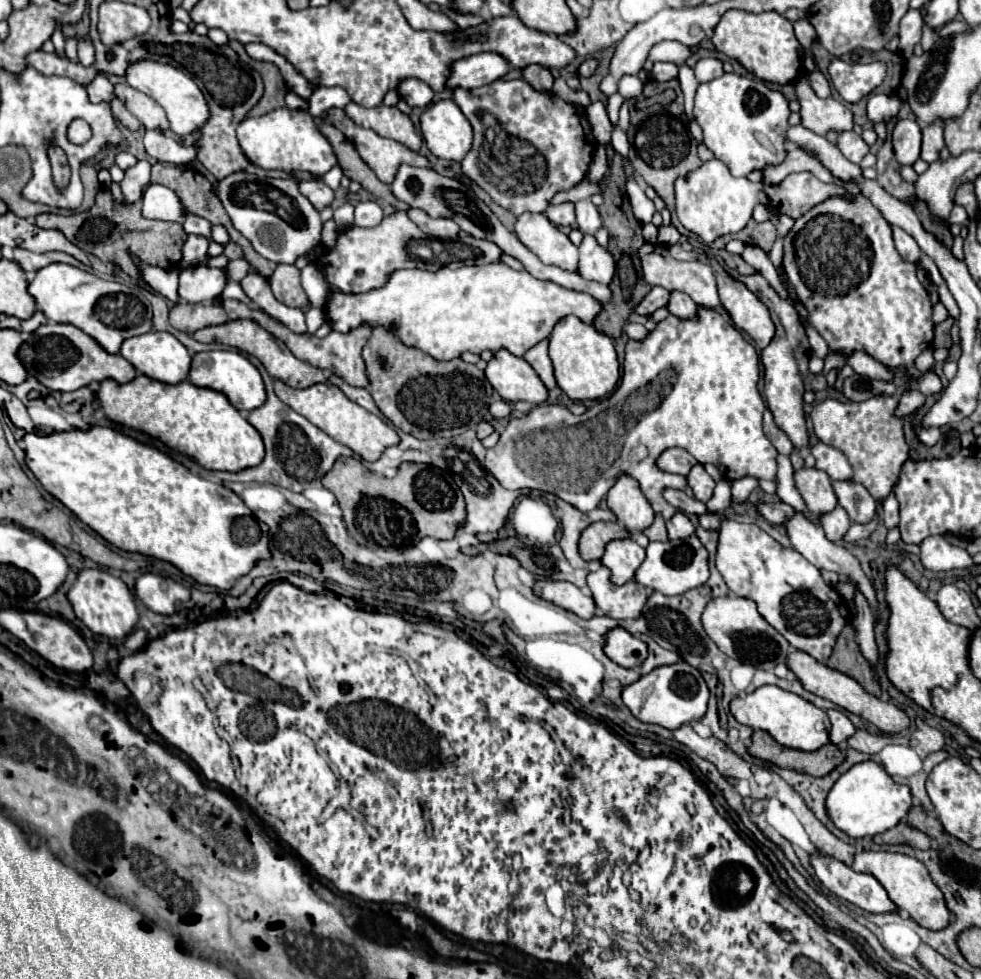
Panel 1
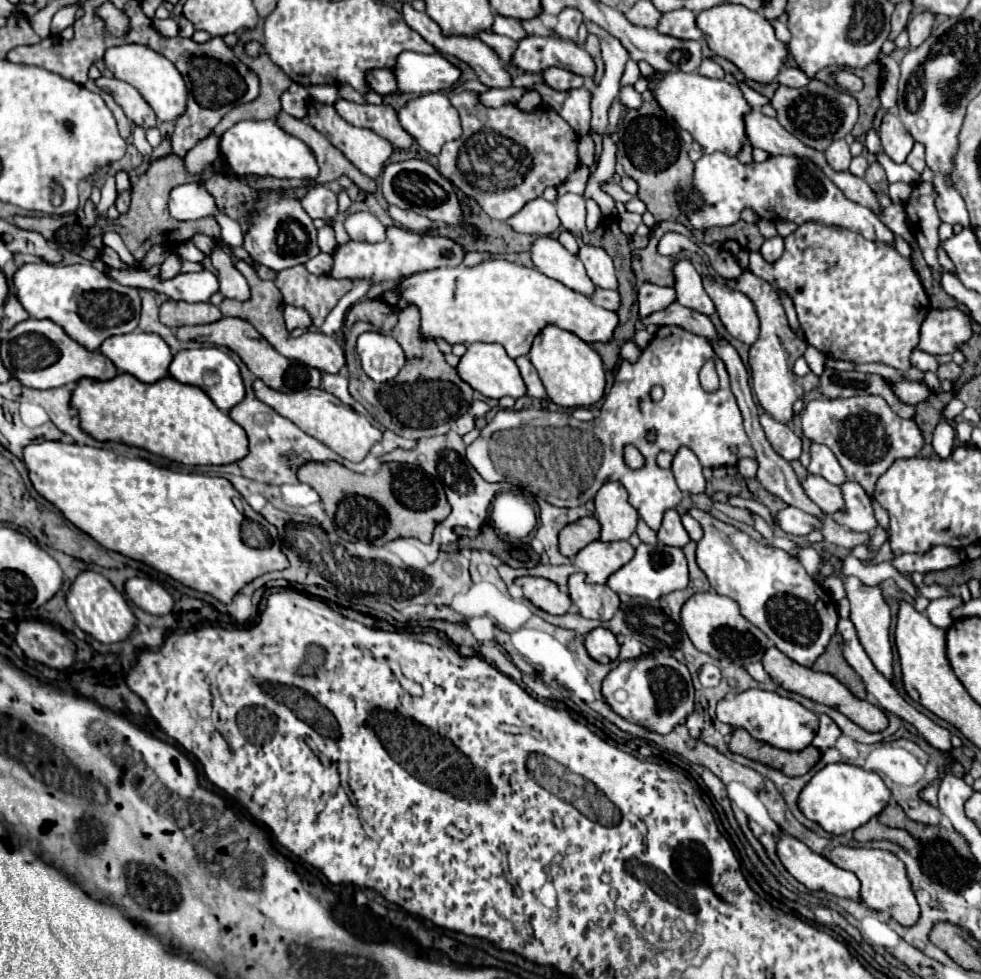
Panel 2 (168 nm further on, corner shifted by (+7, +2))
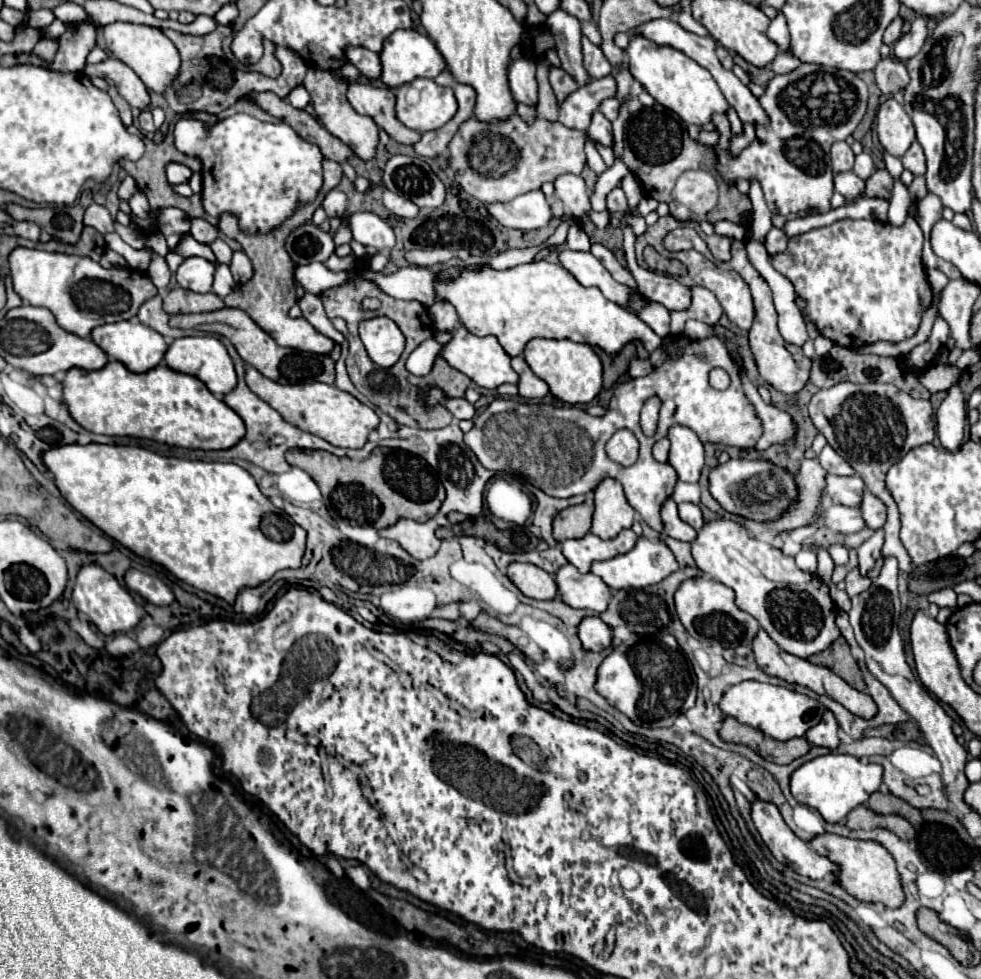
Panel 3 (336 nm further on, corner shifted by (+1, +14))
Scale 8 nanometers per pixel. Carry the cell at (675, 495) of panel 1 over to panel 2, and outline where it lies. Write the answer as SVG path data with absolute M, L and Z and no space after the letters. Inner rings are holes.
M692 508L690 516L696 518L704 530L704 538L696 544L696 564L706 574L710 588L732 598L740 606L740 614L760 628L780 652L810 668L836 632L838 614L834 600L788 552L762 546L748 534L722 524L698 508Z

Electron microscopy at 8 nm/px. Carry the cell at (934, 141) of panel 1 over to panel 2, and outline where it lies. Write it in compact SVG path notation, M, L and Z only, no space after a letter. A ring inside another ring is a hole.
M918 142L914 144L912 152L906 158L906 164L912 166L916 172L922 172L926 168L926 164L924 164L924 146L922 144L918 144Z

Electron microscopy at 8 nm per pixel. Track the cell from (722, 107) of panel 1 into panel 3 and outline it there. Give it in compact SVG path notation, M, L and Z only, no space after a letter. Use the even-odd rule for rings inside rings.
M634 36L630 40L626 54L628 54L628 64L630 64L632 76L648 90L648 94L656 102L660 102L662 106L676 112L686 124L704 126L712 120L714 114L728 112L730 104L724 98L724 94L720 92L712 74L706 68L702 68L700 64L696 64L692 58L688 58L686 54L682 54L674 48L658 46L652 40L646 40L642 36Z

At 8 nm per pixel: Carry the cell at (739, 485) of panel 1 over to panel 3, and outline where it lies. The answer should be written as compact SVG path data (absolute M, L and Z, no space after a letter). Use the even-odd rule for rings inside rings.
M758 394L750 396L750 402L754 404L758 418L762 420L764 434L755 445L756 450L766 450L772 444L794 444L796 442L796 422L794 418L770 404L764 404Z

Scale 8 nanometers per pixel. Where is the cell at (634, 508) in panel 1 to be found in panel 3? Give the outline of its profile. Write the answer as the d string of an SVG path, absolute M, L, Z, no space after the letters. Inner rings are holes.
M604 478L596 494L596 510L592 520L592 534L608 540L618 536L624 528L632 528L634 508L628 504L622 484L614 478Z

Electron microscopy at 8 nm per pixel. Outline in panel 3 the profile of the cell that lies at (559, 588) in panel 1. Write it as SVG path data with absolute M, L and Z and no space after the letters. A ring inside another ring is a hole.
M514 562L508 566L508 576L528 598L554 600L558 596L558 586L554 576L534 564Z

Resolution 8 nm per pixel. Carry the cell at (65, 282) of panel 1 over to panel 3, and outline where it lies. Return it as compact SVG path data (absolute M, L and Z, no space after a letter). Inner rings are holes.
M16 248L10 254L8 262L10 262L10 274L12 274L16 294L20 294L20 298L32 306L48 308L50 312L54 312L54 316L62 328L66 328L68 332L74 332L82 338L88 338L96 326L136 318L140 306L146 300L150 300L152 296L156 296L156 292L158 292L146 274L140 274L136 270L126 270L126 268L106 270L88 256L66 256L66 254L52 254L52 252L44 252L44 250Z

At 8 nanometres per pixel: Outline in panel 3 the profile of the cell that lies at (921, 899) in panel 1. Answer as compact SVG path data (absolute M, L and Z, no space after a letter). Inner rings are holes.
M822 834L810 840L812 848L840 866L838 884L862 902L882 902L886 908L900 908L904 904L904 890L894 856L874 840L852 840L838 834Z

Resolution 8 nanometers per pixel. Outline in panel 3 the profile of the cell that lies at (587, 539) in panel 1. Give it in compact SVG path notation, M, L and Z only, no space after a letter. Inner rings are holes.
M584 502L584 504L562 510L554 518L554 538L558 542L564 542L570 538L586 536L592 528L592 514L594 514L592 502Z

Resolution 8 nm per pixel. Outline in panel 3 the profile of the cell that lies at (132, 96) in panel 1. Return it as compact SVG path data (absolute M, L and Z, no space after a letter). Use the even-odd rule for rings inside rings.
M106 58L100 64L88 64L84 68L86 76L94 78L100 76L106 82L112 80L112 84L118 88L120 96L124 96L124 100L138 110L146 110L150 104L150 94L144 86L144 82L136 76L136 72L132 68L128 68L124 62L116 60L116 58Z

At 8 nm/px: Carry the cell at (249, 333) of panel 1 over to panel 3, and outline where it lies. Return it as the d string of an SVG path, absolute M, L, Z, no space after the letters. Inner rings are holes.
M222 308L216 312L206 312L206 314L176 314L170 318L170 326L174 328L194 328L194 330L204 330L212 334L226 336L238 350L244 362L252 364L260 374L266 378L280 382L280 384L298 384L298 382L324 382L324 384L334 384L334 362L340 356L340 348L334 348L332 354L320 356L320 354L310 354L310 352L300 352L294 348L284 348L278 346L276 340L264 332L244 310L240 308Z

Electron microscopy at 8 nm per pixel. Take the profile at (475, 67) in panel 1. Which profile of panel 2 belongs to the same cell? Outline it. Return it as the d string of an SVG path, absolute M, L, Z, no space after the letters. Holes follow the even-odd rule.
M402 52L396 58L396 68L392 68L392 72L398 90L404 94L450 90L460 78L460 70L440 54L420 52Z

